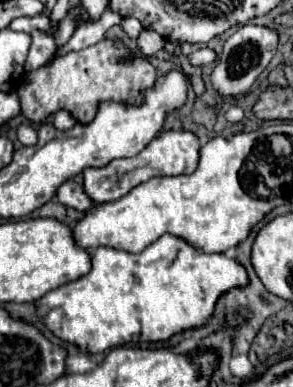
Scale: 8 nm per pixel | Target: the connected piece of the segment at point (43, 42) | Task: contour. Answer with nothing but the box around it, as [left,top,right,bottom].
[25,30,57,70]

